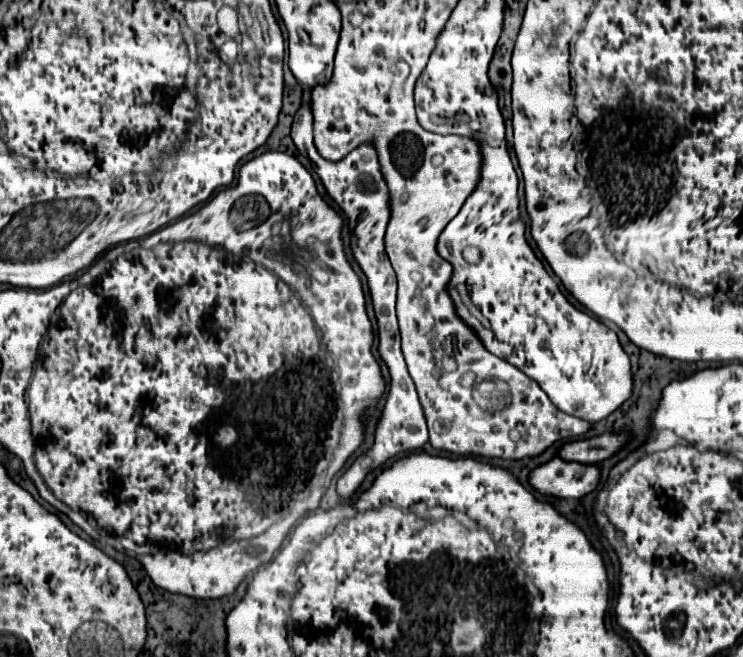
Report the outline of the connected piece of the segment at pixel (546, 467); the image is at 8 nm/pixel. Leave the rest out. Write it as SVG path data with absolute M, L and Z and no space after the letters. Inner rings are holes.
M552 458L530 474L530 484L548 496L582 498L596 490L600 482L600 466L566 462Z

